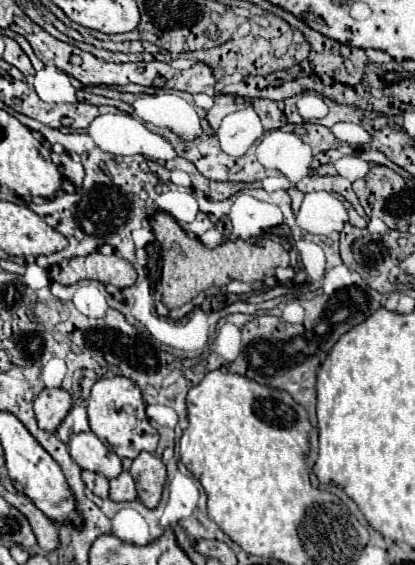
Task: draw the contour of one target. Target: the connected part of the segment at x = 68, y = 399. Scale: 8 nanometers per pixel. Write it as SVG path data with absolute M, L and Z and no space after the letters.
M44 388L34 400L34 412L38 426L48 432L56 432L58 424L72 408L72 396L64 388Z

